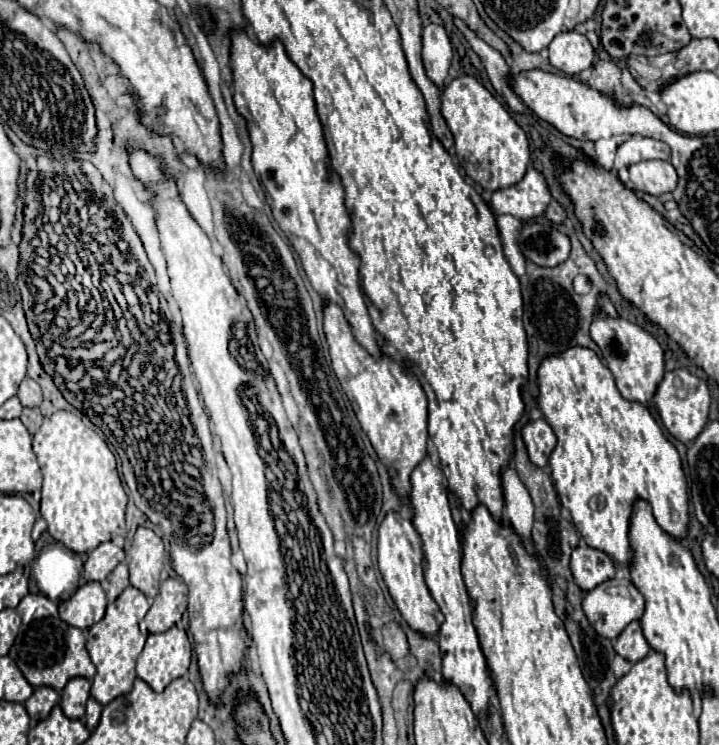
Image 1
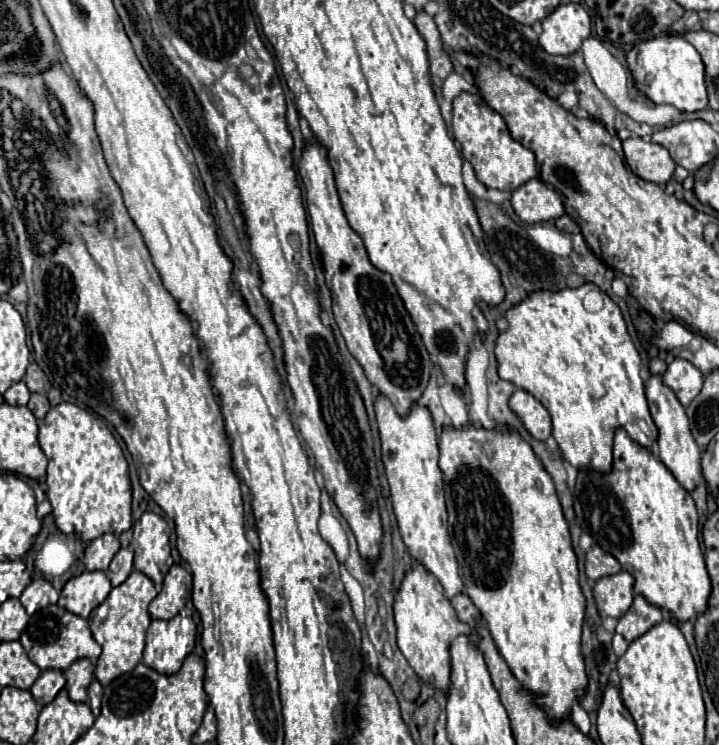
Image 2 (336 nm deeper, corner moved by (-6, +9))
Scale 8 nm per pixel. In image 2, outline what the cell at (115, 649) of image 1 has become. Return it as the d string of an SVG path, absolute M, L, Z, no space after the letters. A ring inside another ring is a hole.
M133 571L131 577L127 577L127 581L123 585L113 587L113 591L105 599L105 603L99 605L91 613L91 617L89 617L91 633L103 649L94 670L94 676L97 677L97 681L101 685L109 685L115 677L129 673L142 660L145 633L147 633L149 623L151 623L147 607L155 599L155 595L157 595L157 591L153 587L153 581L147 575Z

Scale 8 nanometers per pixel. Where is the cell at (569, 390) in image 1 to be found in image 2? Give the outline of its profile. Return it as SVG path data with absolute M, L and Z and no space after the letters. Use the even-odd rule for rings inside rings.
M585 283L585 285L581 285L581 287L579 287L579 289L565 289L565 291L559 291L559 293L533 293L533 295L531 295L531 297L527 297L527 299L525 299L525 301L523 301L523 303L521 303L521 305L517 305L517 307L513 307L513 309L511 309L511 311L507 311L507 315L505 315L505 317L507 317L507 321L509 321L509 329L507 329L507 331L503 331L503 333L501 333L501 335L499 335L499 337L497 337L497 347L495 347L495 355L497 355L497 361L499 361L499 377L501 377L501 379L505 379L505 381L511 381L511 383L513 383L513 385L515 385L515 387L519 387L519 389L525 389L525 391L527 391L527 393L531 393L531 395L533 395L533 397L535 397L535 399L537 399L537 401L541 401L541 403L543 403L543 407L545 407L545 409L547 409L547 411L549 411L549 415L551 415L551 419L553 419L553 437L555 437L555 441L557 441L557 445L559 445L559 449L561 449L561 453L563 453L563 459L565 459L565 461L569 461L569 463L571 463L571 465L573 465L573 467L575 467L575 469L577 469L577 471L583 471L583 469L589 469L589 467L591 467L591 469L593 469L593 471L599 471L599 473L611 473L611 467L613 467L613 437L615 437L615 431L617 431L617 429L625 429L625 431L627 431L627 435L629 435L629 437L631 437L631 439L633 439L633 441L635 441L635 443L639 443L639 445L641 445L641 447L645 447L645 449L653 449L653 445L655 445L655 443L657 443L657 437L659 437L659 431L657 431L657 425L655 425L655 423L653 423L653 419L651 419L651 413L649 413L649 407L647 407L647 399L645 399L645 389L643 389L643 379L641 379L641 375L639 375L639 371L641 371L641 357L639 357L639 353L637 353L637 349L635 349L635 345L633 345L633 341L631 341L631 337L629 337L629 333L627 333L627 327L625 327L625 321L623 321L623 315L621 315L621 311L619 311L619 307L617 307L617 303L615 303L615 301L611 301L611 297L609 297L609 295L607 295L607 294L606 294L606 293L604 293L604 292L603 292L603 291L601 291L601 290L600 290L600 289L599 289L599 288L598 288L598 287L595 287L595 285L591 285L591 283ZM594 290L598 290L598 291L600 291L600 292L601 292L601 293L602 293L602 295L603 295L603 299L605 299L605 307L603 307L603 308L602 308L602 309L601 309L601 310L599 310L599 311L597 311L597 312L595 312L595 311L591 311L591 310L590 310L590 311L588 311L588 310L587 310L587 309L585 309L585 307L584 307L584 305L583 305L583 300L584 300L584 298L585 298L585 296L586 296L586 295L587 295L587 294L588 294L588 293L589 293L589 292L591 292L591 291L594 291Z

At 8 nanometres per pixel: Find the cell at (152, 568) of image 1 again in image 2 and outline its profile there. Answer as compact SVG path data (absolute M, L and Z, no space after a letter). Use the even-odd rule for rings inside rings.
M151 511L143 513L141 519L133 525L133 541L129 548L134 553L134 569L145 573L159 591L167 573L165 561L171 553L165 519Z

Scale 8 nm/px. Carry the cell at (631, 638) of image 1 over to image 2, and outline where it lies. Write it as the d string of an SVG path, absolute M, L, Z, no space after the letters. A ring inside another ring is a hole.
M641 595L635 597L631 609L619 619L617 633L623 635L629 643L647 633L653 625L663 621L663 611L651 603L647 603Z

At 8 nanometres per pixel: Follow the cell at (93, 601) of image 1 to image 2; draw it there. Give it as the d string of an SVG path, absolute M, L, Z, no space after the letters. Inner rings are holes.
M85 571L65 583L57 605L87 619L89 613L101 605L111 591L111 581L103 571Z

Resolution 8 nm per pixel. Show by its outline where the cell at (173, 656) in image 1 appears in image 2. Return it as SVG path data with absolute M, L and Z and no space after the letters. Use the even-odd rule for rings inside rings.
M177 615L169 621L151 621L147 629L147 643L143 663L161 675L175 675L185 657L193 651L197 625L187 615Z

